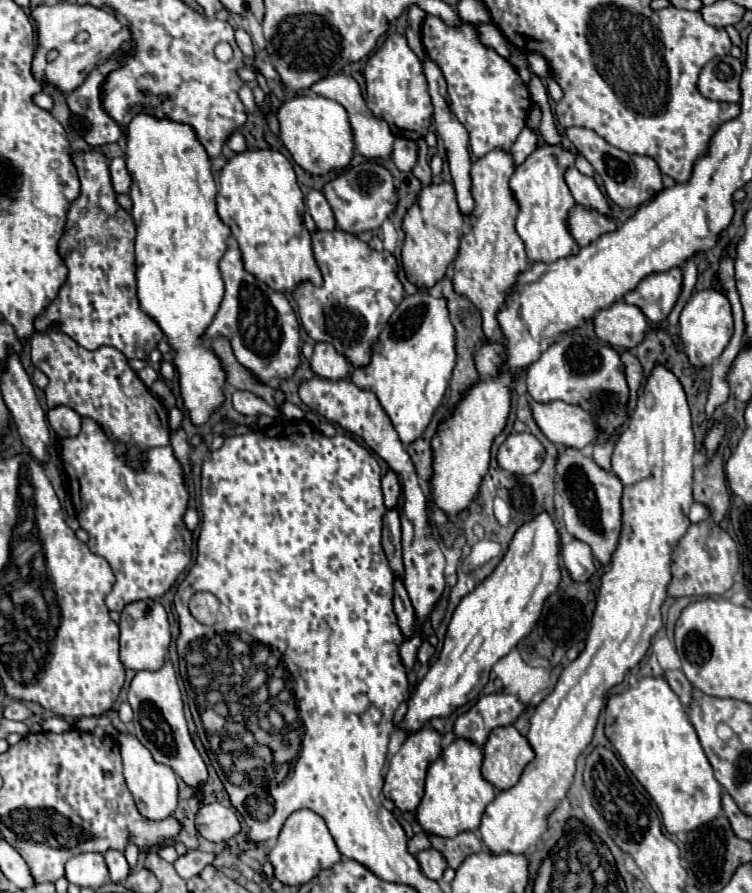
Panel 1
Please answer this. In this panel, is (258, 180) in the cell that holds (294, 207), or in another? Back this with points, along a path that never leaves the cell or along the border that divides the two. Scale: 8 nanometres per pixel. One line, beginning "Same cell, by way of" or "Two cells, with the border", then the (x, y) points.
Same cell, by way of (276, 180)

